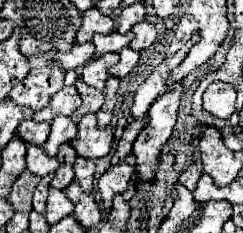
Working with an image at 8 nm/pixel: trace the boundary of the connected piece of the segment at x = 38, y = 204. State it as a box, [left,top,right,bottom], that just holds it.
[33,175,51,213]

